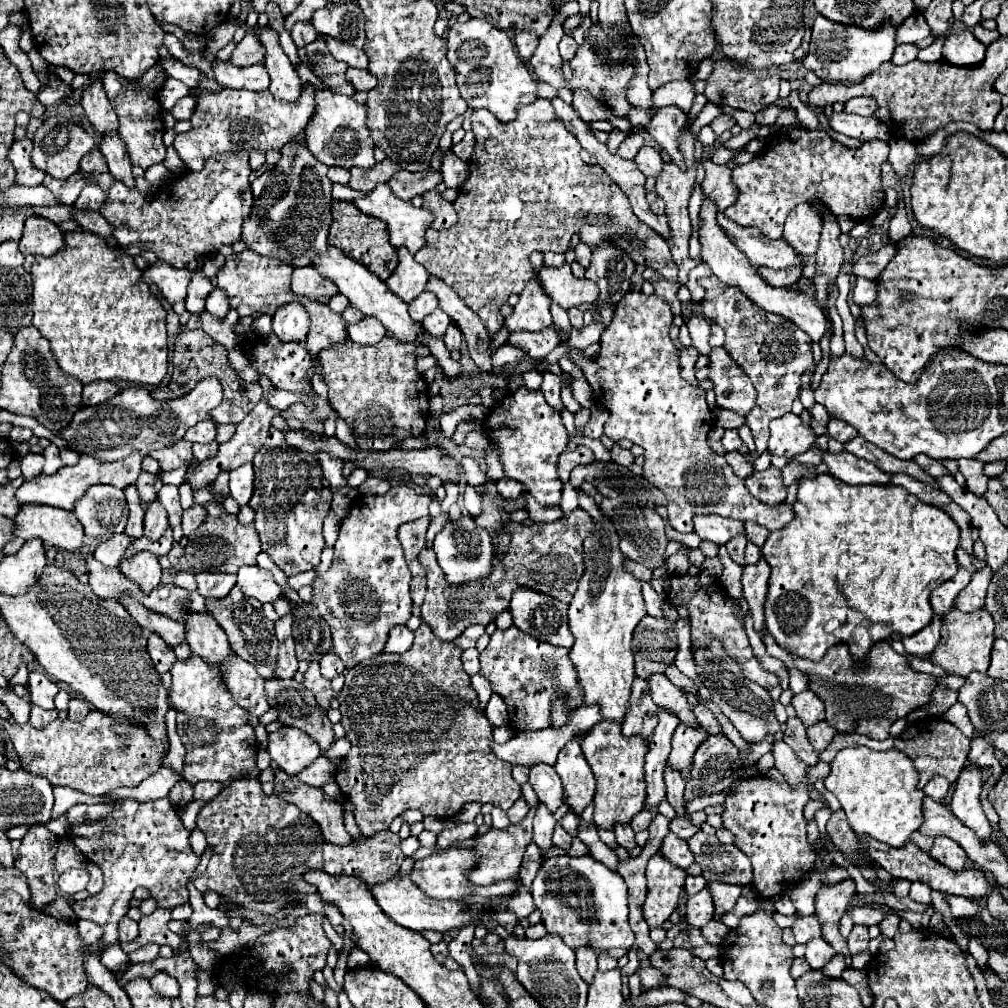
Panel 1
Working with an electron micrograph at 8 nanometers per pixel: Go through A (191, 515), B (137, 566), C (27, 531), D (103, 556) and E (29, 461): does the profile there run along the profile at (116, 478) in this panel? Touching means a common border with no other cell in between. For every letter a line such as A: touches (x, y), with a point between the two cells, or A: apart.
A: apart
B: apart
C: touches (46, 505)
D: apart
E: touches (33, 477)

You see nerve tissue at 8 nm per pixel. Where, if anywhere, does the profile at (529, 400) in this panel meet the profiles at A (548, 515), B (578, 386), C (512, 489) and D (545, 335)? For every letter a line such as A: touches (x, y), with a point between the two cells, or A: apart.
A: touches (540, 503)
B: apart
C: touches (517, 480)
D: apart

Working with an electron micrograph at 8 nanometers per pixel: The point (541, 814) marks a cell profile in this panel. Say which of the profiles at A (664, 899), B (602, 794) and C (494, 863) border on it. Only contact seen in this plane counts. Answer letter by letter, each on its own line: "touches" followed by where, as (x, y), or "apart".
A: apart
B: apart
C: touches (531, 824)

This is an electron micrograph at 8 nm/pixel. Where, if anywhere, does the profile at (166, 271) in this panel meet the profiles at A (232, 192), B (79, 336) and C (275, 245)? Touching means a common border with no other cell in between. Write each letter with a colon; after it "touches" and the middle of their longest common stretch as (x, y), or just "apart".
A: touches (171, 263)
B: touches (142, 280)
C: apart

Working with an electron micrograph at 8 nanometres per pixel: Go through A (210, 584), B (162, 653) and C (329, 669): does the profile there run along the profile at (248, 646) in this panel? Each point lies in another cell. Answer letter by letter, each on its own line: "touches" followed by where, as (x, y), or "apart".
A: touches (222, 598)
B: apart
C: apart

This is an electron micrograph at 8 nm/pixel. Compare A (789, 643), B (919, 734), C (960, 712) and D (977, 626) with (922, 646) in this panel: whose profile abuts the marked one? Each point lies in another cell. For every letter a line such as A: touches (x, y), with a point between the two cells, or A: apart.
A: touches (921, 629)
B: apart
C: apart
D: touches (940, 635)

